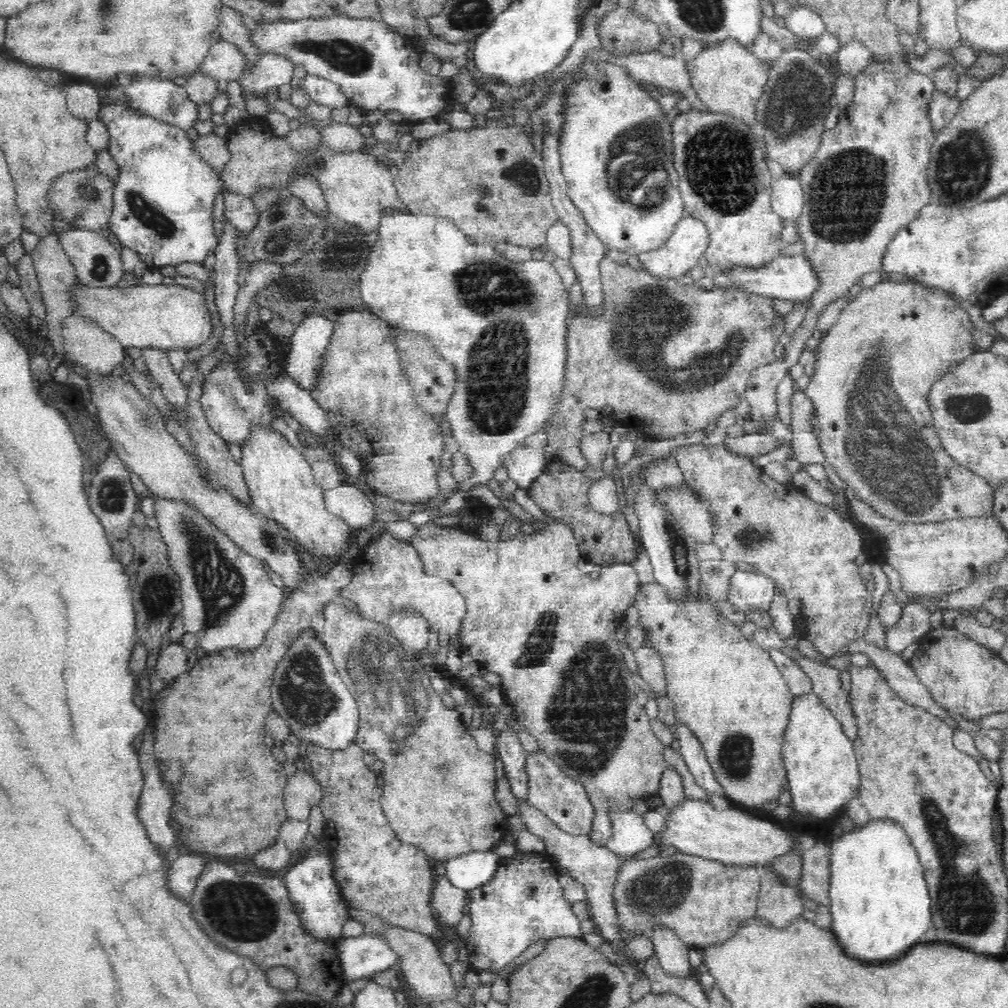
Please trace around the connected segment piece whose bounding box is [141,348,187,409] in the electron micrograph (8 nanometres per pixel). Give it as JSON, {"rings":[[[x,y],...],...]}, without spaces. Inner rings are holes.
{"rings":[[[141,348],[144,364],[154,378],[156,384],[159,384],[165,399],[170,401],[178,409],[183,409],[187,401],[187,389],[182,385],[179,374],[174,371],[170,363],[167,351],[161,348]]]}

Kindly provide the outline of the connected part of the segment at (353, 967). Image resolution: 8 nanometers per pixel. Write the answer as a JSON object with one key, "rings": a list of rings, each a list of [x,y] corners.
{"rings":[[[371,932],[359,937],[340,936],[334,942],[334,949],[343,984],[362,984],[398,962],[383,938]]]}

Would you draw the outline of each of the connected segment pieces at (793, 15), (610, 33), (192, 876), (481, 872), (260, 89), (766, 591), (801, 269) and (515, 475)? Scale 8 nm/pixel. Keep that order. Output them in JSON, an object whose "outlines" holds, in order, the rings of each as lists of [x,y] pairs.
{"outlines":[[[[793,5],[790,14],[782,22],[784,27],[807,40],[816,40],[827,32],[824,20],[817,14],[814,9]]],[[[624,7],[606,12],[606,16],[598,22],[596,32],[601,46],[617,56],[658,51],[664,42],[652,23],[638,21],[634,12]]],[[[184,854],[173,859],[167,868],[165,880],[165,887],[171,896],[185,904],[191,902],[195,882],[204,862],[208,860],[202,860],[198,854]]],[[[492,849],[472,852],[444,862],[445,876],[458,888],[465,891],[488,884],[500,866],[502,858]]],[[[274,54],[262,55],[254,70],[239,80],[240,88],[246,96],[264,98],[270,89],[290,83],[293,74],[294,65],[290,63],[290,59]]],[[[736,571],[730,580],[730,603],[738,613],[748,610],[767,613],[777,591],[774,579],[765,574]]],[[[781,253],[776,258],[771,259],[761,268],[742,268],[742,266],[734,266],[732,270],[725,272],[731,278],[736,279],[736,283],[740,283],[744,290],[765,297],[782,300],[806,300],[818,290],[818,286],[822,284],[819,273],[812,265],[812,261],[806,257],[806,253],[797,255],[788,255]]],[[[516,447],[503,458],[510,480],[514,480],[518,489],[528,491],[532,484],[547,470],[544,448]]]]}

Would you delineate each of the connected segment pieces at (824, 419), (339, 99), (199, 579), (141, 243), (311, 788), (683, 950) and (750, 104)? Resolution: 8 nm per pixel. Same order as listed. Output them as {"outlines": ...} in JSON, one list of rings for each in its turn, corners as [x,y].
{"outlines":[[[[894,278],[890,281],[882,281],[874,284],[870,288],[861,288],[856,298],[842,310],[839,319],[824,332],[817,349],[814,365],[814,375],[810,377],[808,387],[805,389],[806,396],[812,402],[811,431],[815,434],[818,448],[824,459],[826,471],[834,471],[842,483],[854,490],[854,494],[864,502],[874,513],[878,513],[884,518],[896,520],[898,522],[942,522],[962,517],[990,516],[991,514],[991,492],[992,487],[988,482],[974,471],[962,467],[948,454],[945,446],[942,445],[941,438],[938,437],[938,429],[934,423],[934,413],[930,409],[930,390],[935,382],[953,369],[953,366],[962,359],[970,356],[978,350],[973,339],[975,331],[970,315],[962,309],[944,290],[934,286],[925,285],[904,278]]],[[[306,75],[302,81],[303,87],[309,94],[311,102],[329,106],[331,109],[348,106],[344,91],[331,80],[316,75]]],[[[155,498],[153,514],[166,545],[167,563],[179,581],[186,633],[196,636],[196,644],[207,655],[226,649],[242,653],[258,650],[274,626],[288,591],[272,583],[262,559],[245,551],[192,502]]],[[[98,88],[98,92],[102,106],[97,116],[110,130],[107,150],[114,155],[120,167],[114,188],[113,212],[107,227],[116,233],[122,247],[138,252],[148,268],[178,266],[182,262],[202,263],[219,243],[213,217],[215,197],[221,192],[220,174],[200,158],[195,142],[188,138],[186,132],[127,110],[118,100],[106,97],[106,88]]],[[[306,769],[287,780],[283,793],[287,818],[294,820],[308,821],[310,810],[326,798],[324,785]]],[[[657,929],[652,932],[653,948],[666,973],[678,979],[690,979],[696,974],[690,965],[688,952],[691,948],[673,930]]],[[[732,39],[704,47],[700,54],[688,62],[692,88],[698,93],[707,110],[711,113],[729,114],[748,126],[756,122],[755,110],[764,92],[769,68],[768,64]]]]}

